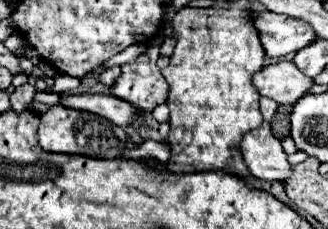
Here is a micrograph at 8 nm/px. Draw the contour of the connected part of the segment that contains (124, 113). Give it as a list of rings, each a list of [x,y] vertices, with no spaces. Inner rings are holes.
[[[77,93],[77,95],[67,95],[59,99],[61,105],[77,111],[89,111],[97,113],[121,127],[127,127],[129,123],[143,123],[139,117],[137,109],[129,105],[127,101],[121,101],[113,95],[99,95],[99,93]]]

